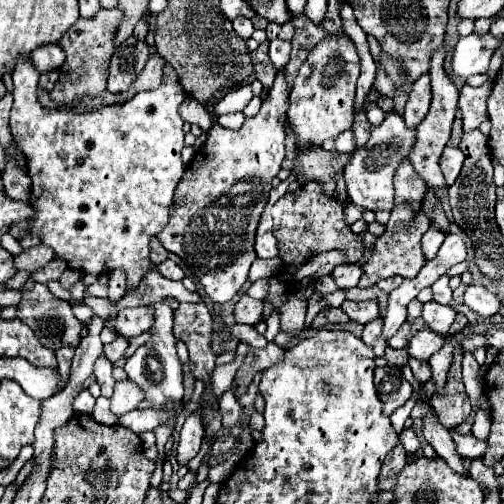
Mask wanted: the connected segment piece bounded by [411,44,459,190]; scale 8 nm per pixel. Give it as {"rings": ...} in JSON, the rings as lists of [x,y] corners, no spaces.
{"rings":[[[443,44],[441,48],[437,48],[433,52],[431,58],[431,66],[429,66],[429,74],[431,74],[431,88],[433,88],[433,102],[431,108],[425,116],[425,120],[417,126],[417,142],[413,146],[413,154],[411,154],[411,164],[417,168],[417,174],[425,180],[427,190],[445,190],[445,180],[441,178],[441,170],[439,170],[439,158],[443,154],[443,148],[449,140],[451,134],[451,124],[455,120],[455,110],[457,110],[457,98],[459,98],[459,90],[453,84],[453,80],[445,74],[443,62],[445,62],[445,54],[447,54],[447,46]]]}

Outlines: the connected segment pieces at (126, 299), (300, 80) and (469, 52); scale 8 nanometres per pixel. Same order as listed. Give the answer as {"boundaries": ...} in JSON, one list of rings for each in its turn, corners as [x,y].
{"boundaries":[[[[155,270],[147,272],[137,292],[127,293],[117,304],[117,312],[128,307],[145,306],[149,302],[159,302],[163,298],[177,298],[179,302],[201,302],[197,292],[189,292],[181,282],[169,282],[161,278]]],[[[345,32],[335,38],[319,42],[309,58],[299,68],[299,76],[293,82],[289,96],[287,122],[297,138],[297,148],[321,148],[325,140],[335,140],[343,130],[353,126],[353,102],[355,82],[359,78],[359,56],[355,44]]],[[[471,34],[459,38],[453,50],[453,74],[461,78],[469,78],[473,74],[485,74],[489,78],[489,62],[495,50],[501,46],[503,38],[495,38],[493,34]]]]}

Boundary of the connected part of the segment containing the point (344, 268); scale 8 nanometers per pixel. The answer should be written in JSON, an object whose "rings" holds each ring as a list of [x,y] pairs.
{"rings":[[[341,264],[341,266],[335,266],[331,276],[339,288],[353,288],[353,286],[357,286],[361,274],[363,274],[363,270],[359,264]]]}

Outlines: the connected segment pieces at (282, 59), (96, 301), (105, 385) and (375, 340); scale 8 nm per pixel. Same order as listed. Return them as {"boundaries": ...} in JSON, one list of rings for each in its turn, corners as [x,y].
{"boundaries":[[[[271,40],[271,46],[269,46],[269,56],[271,56],[271,62],[273,66],[279,70],[279,68],[285,68],[287,62],[289,62],[289,52],[291,52],[291,42],[287,40]]],[[[88,292],[84,294],[84,303],[93,309],[96,315],[102,318],[104,321],[113,315],[112,310],[110,309],[110,303],[105,298],[98,298],[90,295]]],[[[103,356],[97,358],[93,372],[97,376],[97,384],[101,386],[101,396],[105,396],[105,398],[111,398],[113,386],[115,386],[115,378],[113,378],[111,370],[113,370],[113,364],[111,362],[105,362]]],[[[375,318],[373,322],[365,324],[363,336],[361,336],[365,344],[373,346],[375,356],[385,356],[385,348],[387,348],[387,342],[381,336],[381,328],[383,328],[383,318]]]]}

